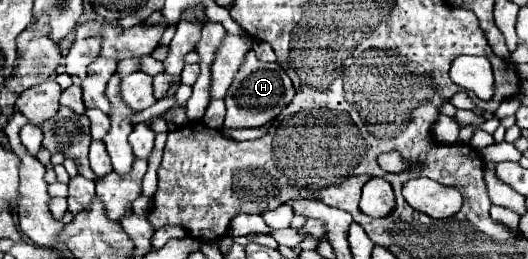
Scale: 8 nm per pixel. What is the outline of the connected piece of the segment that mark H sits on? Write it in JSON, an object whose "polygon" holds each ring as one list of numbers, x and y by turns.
{"polygon":[[250,51,224,99,228,109,224,127,264,127,292,101,292,97,294,87,286,71,278,63,258,61,254,51]]}

